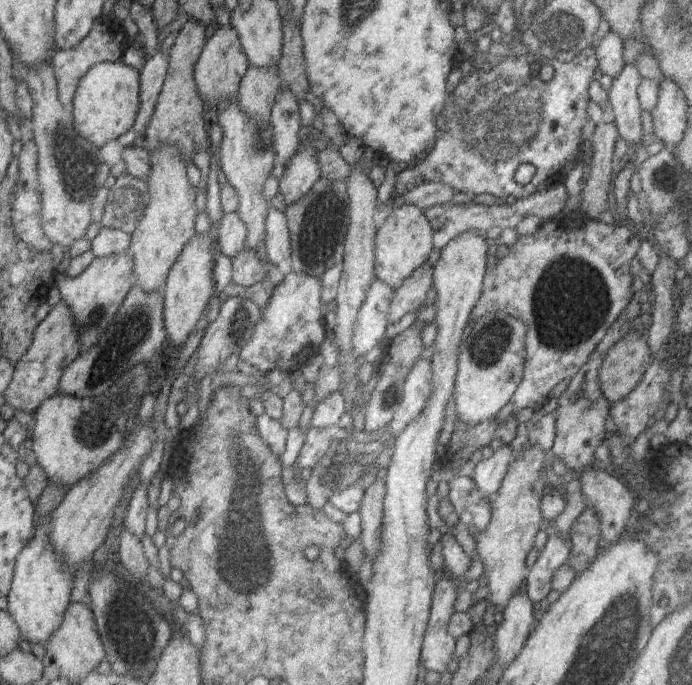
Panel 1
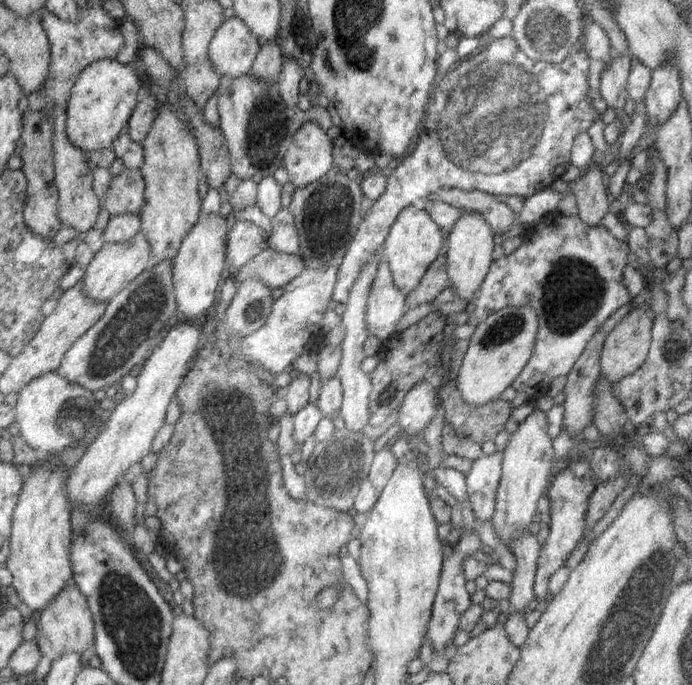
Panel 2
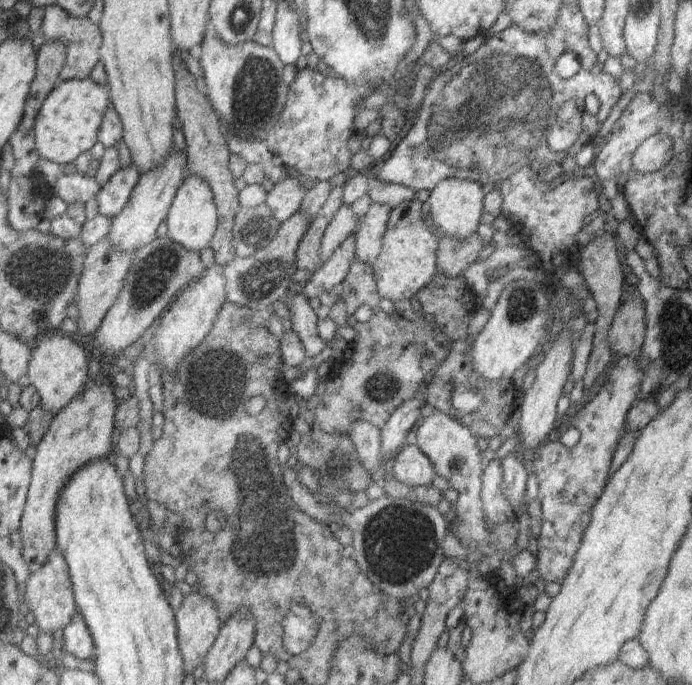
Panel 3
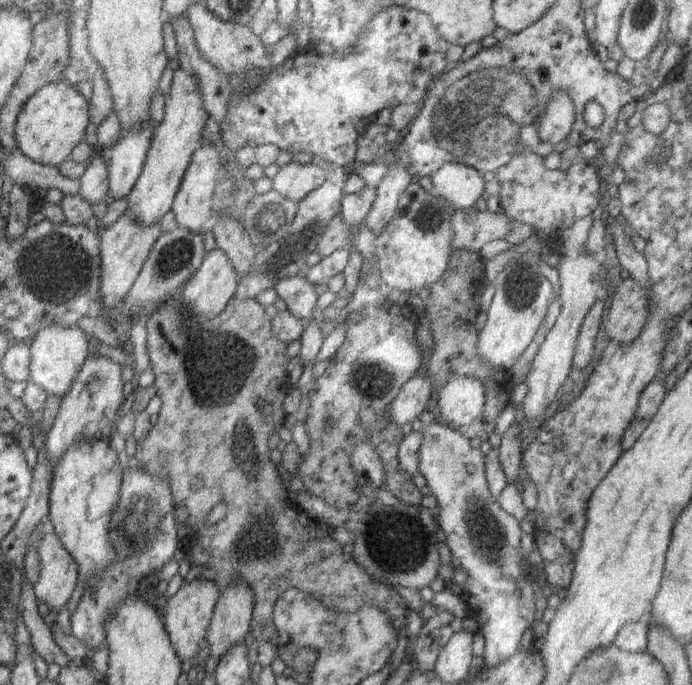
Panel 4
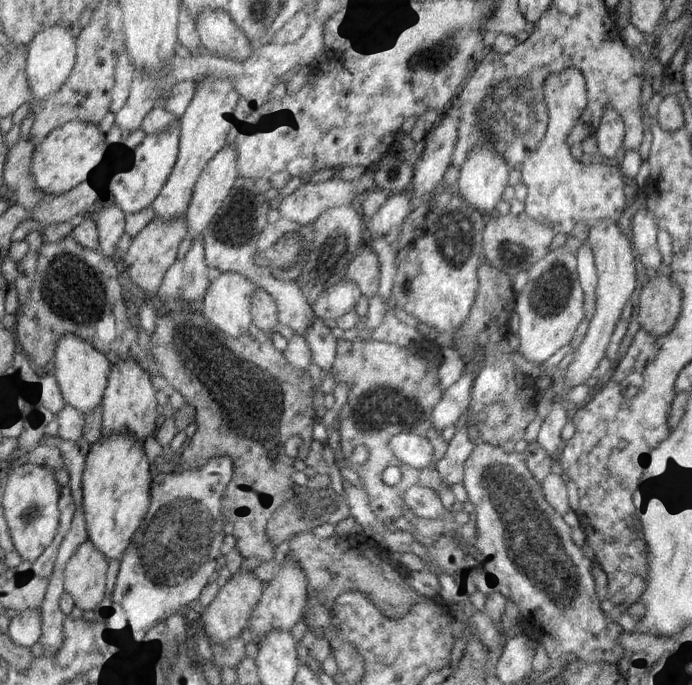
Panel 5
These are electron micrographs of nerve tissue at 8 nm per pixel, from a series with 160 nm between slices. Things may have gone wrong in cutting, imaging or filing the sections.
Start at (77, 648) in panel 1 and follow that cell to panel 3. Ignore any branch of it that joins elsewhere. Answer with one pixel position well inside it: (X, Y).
(49, 591)

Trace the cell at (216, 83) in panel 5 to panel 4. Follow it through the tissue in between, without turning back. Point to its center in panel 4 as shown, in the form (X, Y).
(178, 134)

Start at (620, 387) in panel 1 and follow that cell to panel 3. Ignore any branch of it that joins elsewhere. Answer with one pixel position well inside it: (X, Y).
(627, 334)

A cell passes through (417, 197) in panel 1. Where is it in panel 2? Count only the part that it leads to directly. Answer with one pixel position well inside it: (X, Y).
(500, 217)

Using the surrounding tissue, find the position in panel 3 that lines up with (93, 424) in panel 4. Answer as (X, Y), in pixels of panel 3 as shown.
(91, 418)

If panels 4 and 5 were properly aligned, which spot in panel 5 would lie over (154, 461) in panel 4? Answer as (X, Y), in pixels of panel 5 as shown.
(188, 487)

